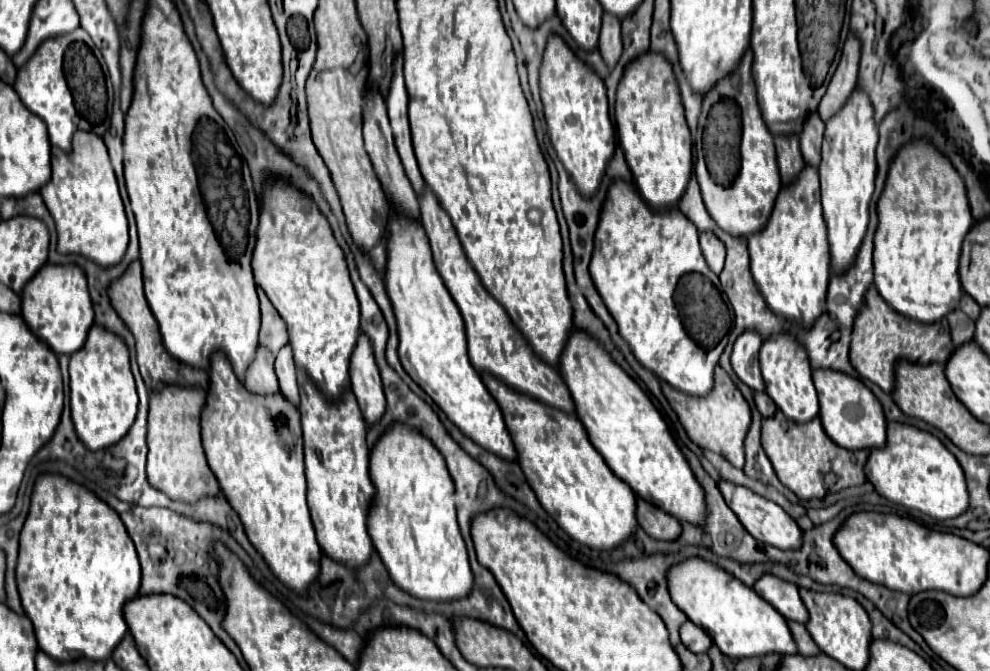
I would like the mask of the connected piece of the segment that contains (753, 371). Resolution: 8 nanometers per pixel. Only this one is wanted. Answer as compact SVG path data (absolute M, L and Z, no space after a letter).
M743 333L737 337L731 353L731 365L737 377L753 391L765 391L765 383L759 371L759 349L763 341L755 333Z

